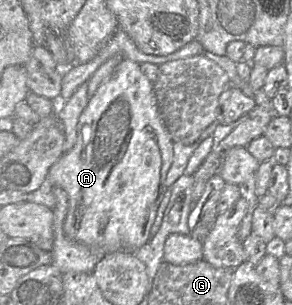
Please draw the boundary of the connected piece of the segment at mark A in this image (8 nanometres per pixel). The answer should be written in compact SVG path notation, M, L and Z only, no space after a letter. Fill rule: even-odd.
M124 58L113 73L102 82L93 96L89 98L87 106L79 117L75 145L69 151L63 153L48 171L47 179L54 186L62 188L68 197L68 209L63 222L65 235L70 239L99 250L105 255L118 251L132 252L147 243L151 226L154 223L159 204L164 196L166 175L173 160L173 142L159 113L153 83L144 75L140 64Z

